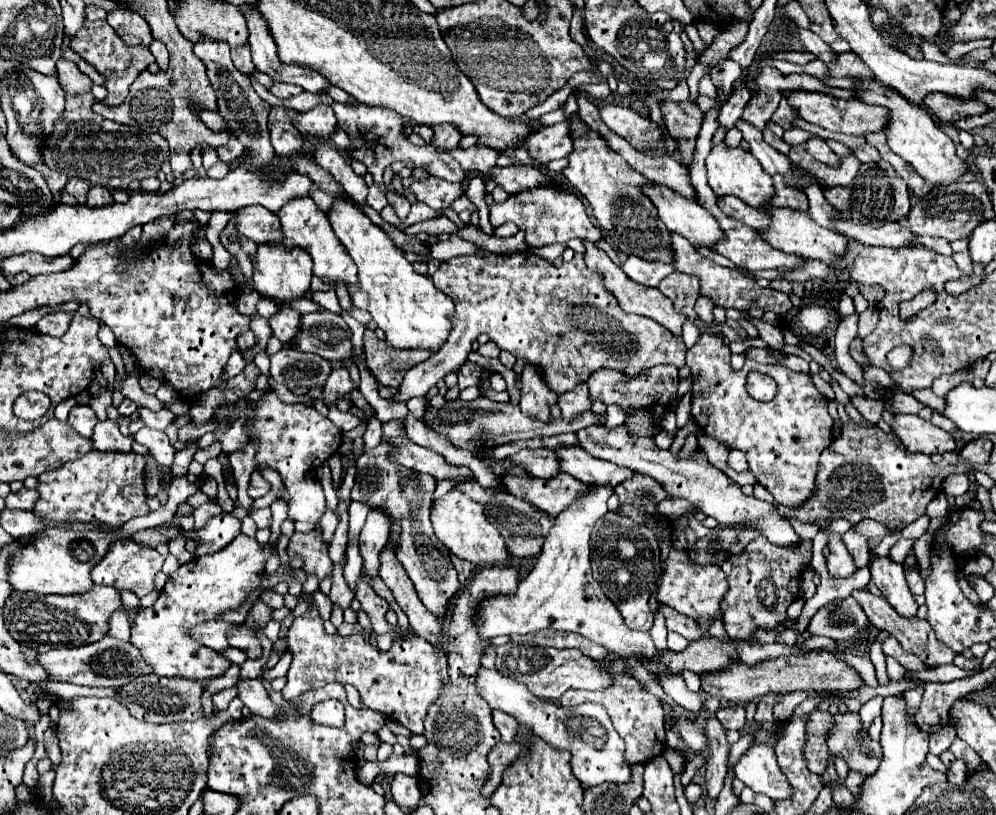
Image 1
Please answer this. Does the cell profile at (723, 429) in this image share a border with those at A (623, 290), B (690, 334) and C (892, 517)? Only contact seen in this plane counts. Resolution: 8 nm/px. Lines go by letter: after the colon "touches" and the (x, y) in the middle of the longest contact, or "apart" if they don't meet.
A: apart
B: touches (697, 339)
C: touches (814, 482)

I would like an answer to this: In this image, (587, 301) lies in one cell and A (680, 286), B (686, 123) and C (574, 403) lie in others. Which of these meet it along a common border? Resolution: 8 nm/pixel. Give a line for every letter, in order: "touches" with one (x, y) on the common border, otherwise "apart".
A: apart
B: apart
C: touches (571, 388)

